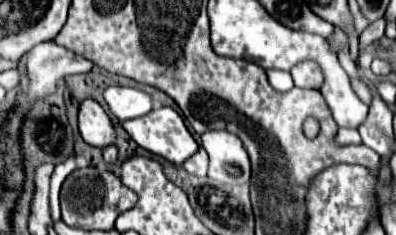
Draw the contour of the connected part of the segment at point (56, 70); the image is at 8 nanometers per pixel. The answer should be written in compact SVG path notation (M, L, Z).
M42 42L26 54L26 72L30 80L26 98L48 96L54 92L56 80L70 74L86 74L90 70L92 62L86 58L76 58L56 42Z

